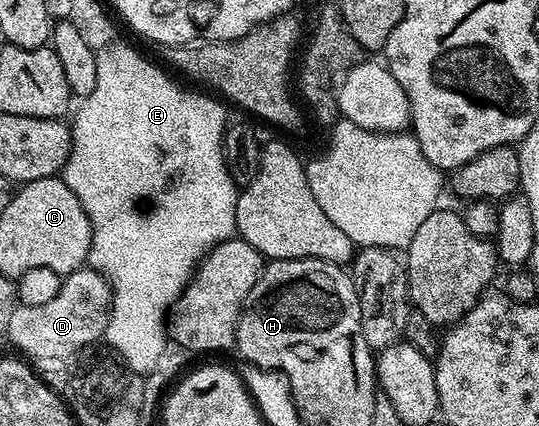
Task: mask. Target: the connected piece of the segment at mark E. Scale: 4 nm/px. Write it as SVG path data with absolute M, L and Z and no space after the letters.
M112 43L97 56L98 83L94 83L94 91L83 98L80 114L76 122L71 122L72 153L62 170L62 180L78 195L82 207L88 212L92 221L92 246L88 252L87 264L97 273L103 273L112 287L112 316L108 319L106 341L109 341L121 360L134 370L135 373L147 375L161 363L160 356L164 353L166 342L166 318L186 282L191 278L199 260L212 248L223 241L231 241L237 236L236 232L236 198L238 187L232 182L228 174L228 167L224 163L226 152L224 145L224 109L215 96L207 92L195 93L184 85L179 85L172 77L167 77L152 61L147 61L136 49L128 45Z

